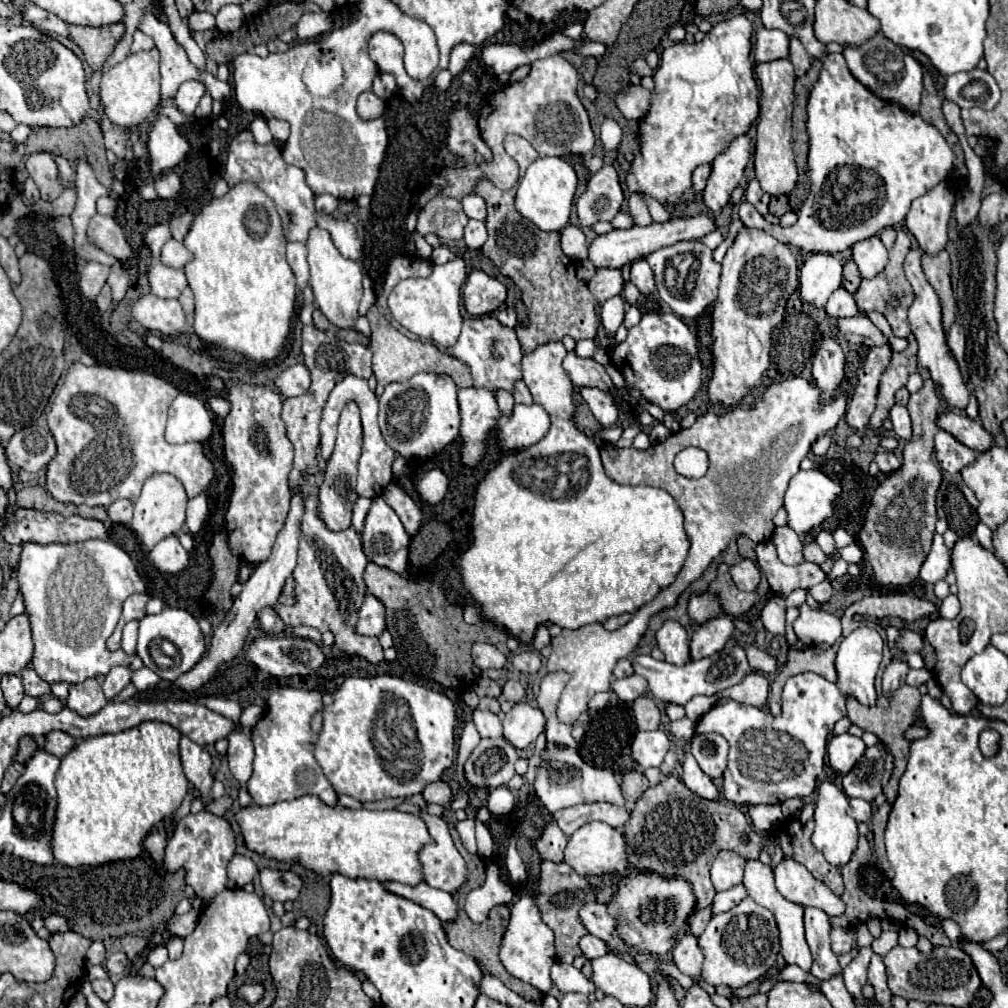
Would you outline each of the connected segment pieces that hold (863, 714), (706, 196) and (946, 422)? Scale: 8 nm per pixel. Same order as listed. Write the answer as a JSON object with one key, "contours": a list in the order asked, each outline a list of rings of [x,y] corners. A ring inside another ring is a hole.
{"contours":[[[[879,672],[879,676],[877,676],[877,680],[875,680],[875,686],[877,686],[877,694],[879,694],[877,704],[875,704],[875,706],[863,706],[863,704],[859,704],[855,698],[849,697],[846,702],[847,716],[849,716],[849,720],[851,720],[855,726],[877,734],[885,744],[889,744],[889,748],[891,748],[891,752],[893,752],[893,756],[895,756],[895,768],[893,768],[893,776],[891,776],[889,784],[885,786],[883,794],[885,794],[885,802],[887,802],[889,806],[893,806],[893,802],[895,802],[895,798],[897,798],[897,784],[899,784],[901,774],[905,772],[907,758],[909,758],[909,748],[911,748],[911,740],[905,738],[905,732],[917,722],[917,708],[919,708],[919,704],[921,704],[921,692],[919,692],[917,688],[907,688],[907,704],[905,704],[905,700],[903,700],[903,692],[901,692],[901,690],[889,700],[889,698],[881,696],[881,672]]],[[[739,136],[729,148],[713,160],[713,172],[707,180],[707,188],[703,192],[703,202],[711,212],[721,212],[729,204],[731,192],[743,178],[743,170],[749,162],[751,138]]],[[[943,410],[937,416],[937,426],[975,452],[985,452],[995,444],[995,438],[977,420],[971,420],[965,414]]]]}

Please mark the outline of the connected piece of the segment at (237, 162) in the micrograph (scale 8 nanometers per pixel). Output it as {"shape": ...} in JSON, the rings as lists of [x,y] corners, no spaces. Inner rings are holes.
{"shape":[[[249,130],[239,132],[229,146],[227,164],[225,164],[225,180],[229,182],[229,186],[237,184],[239,180],[249,180],[255,186],[259,186],[267,196],[271,196],[277,204],[277,210],[285,228],[285,238],[289,242],[293,240],[307,242],[309,230],[319,224],[321,212],[317,212],[313,206],[313,192],[305,184],[305,174],[301,172],[301,168],[287,166],[281,156],[281,150],[275,144],[265,144],[265,146],[255,144]]]}

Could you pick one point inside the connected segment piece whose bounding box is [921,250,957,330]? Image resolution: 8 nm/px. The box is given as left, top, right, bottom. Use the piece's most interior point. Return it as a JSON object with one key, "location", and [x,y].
{"location":[937,268]}

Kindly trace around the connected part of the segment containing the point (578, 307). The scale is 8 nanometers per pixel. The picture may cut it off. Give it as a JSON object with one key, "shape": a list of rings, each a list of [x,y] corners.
{"shape":[[[481,180],[477,184],[477,194],[487,202],[487,232],[489,240],[481,248],[487,258],[499,266],[501,274],[515,280],[521,286],[529,286],[529,280],[525,278],[523,270],[527,266],[539,266],[537,274],[533,274],[533,290],[523,292],[523,304],[529,312],[529,324],[527,326],[515,326],[517,338],[521,342],[521,352],[531,352],[537,346],[561,340],[563,336],[571,336],[573,340],[581,338],[595,338],[599,328],[597,318],[597,304],[593,296],[589,294],[585,282],[579,282],[575,278],[575,262],[567,258],[559,246],[559,234],[557,232],[543,232],[533,226],[533,222],[525,220],[515,210],[515,188],[511,190],[499,190],[491,182]]]}

